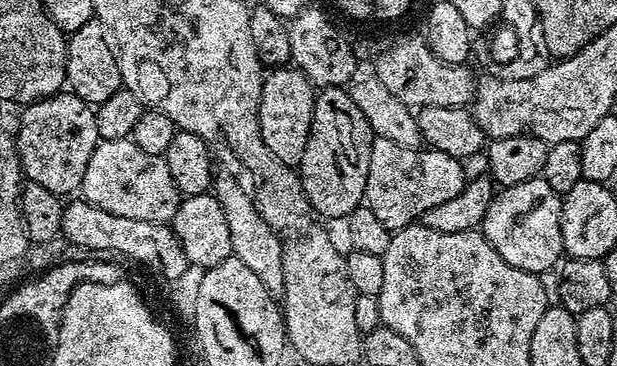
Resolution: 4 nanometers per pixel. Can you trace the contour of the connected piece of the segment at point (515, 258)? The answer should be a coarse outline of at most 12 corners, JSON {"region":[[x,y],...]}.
{"region":[[543,177],[498,189],[479,229],[540,276],[563,258],[561,199]]}

